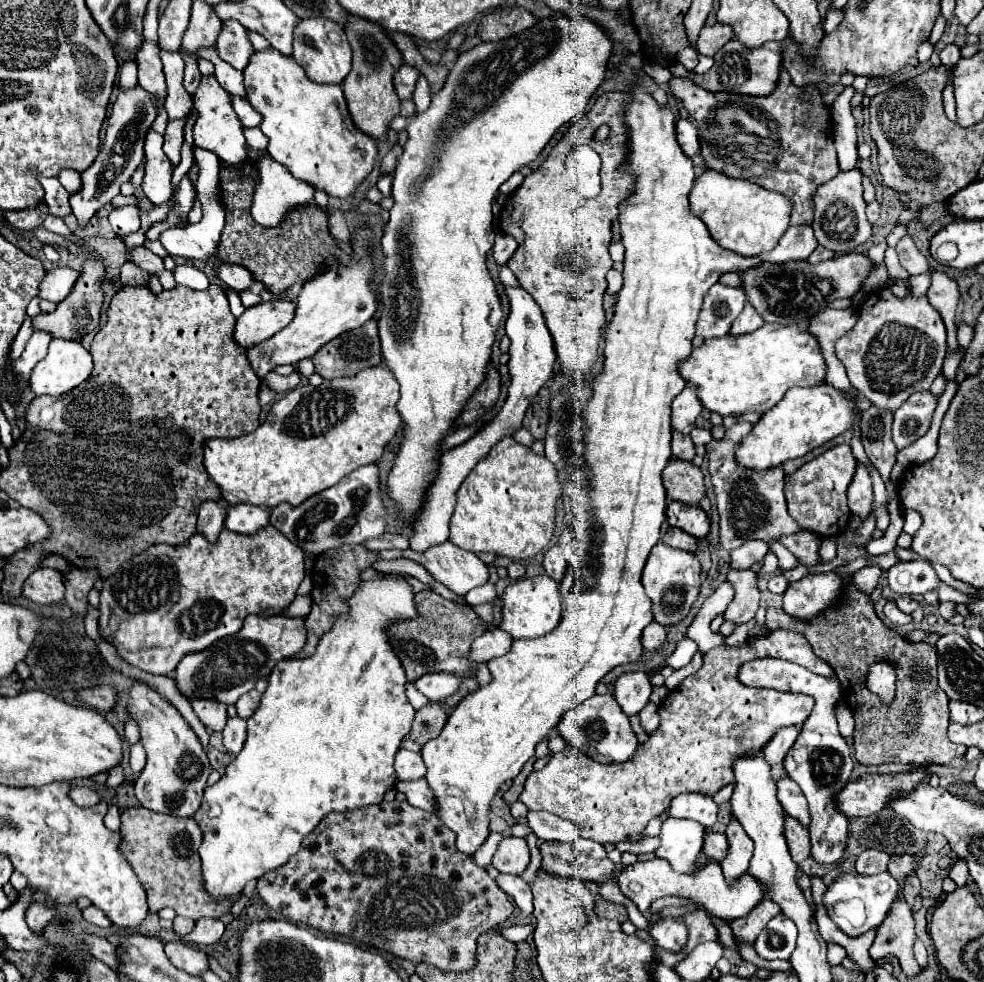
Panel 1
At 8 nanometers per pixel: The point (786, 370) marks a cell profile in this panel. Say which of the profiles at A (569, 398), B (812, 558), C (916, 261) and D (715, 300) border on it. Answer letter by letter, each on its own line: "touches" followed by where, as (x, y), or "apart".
A: touches (679, 363)
B: apart
C: apart
D: touches (717, 337)

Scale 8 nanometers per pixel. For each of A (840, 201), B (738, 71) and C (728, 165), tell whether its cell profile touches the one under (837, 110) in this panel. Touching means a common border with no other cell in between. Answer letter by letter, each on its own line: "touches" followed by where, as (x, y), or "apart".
A: touches (848, 170)
B: apart
C: touches (833, 139)

